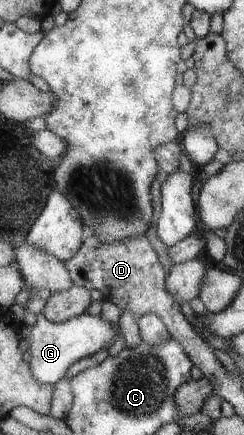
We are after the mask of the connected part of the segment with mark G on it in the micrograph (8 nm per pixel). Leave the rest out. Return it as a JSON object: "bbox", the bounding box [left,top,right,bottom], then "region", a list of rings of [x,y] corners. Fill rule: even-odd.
{"bbox":[17,312,119,385],"region":[[[81,312],[75,317],[61,323],[52,323],[41,316],[31,326],[22,323],[17,334],[17,340],[30,352],[28,367],[37,382],[53,385],[63,377],[65,370],[79,358],[89,357],[99,350],[107,350],[113,343],[113,337],[119,331],[119,324],[109,324],[100,314],[89,316],[87,312]]]}

